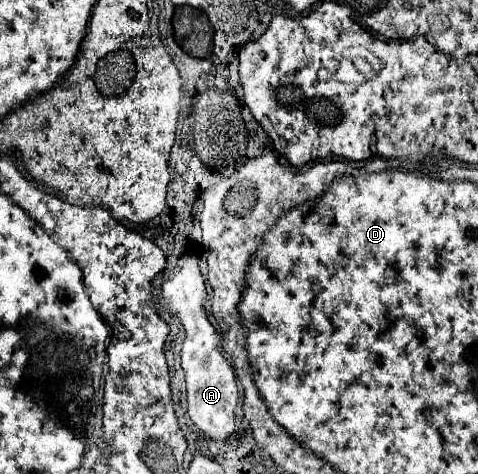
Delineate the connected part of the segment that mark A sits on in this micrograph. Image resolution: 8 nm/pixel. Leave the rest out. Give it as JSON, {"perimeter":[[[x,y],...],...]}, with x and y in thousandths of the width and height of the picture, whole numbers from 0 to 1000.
{"perimeter":[[[412,553],[379,565],[362,578],[341,603],[341,633],[349,650],[379,675],[387,692],[387,722],[379,738],[379,772],[387,781],[387,810],[391,810],[391,873],[412,907],[421,907],[441,928],[475,928],[479,916],[492,907],[492,857],[500,844],[496,797],[483,768],[462,755],[441,755],[441,738],[450,734],[450,692],[429,667],[425,637],[429,637],[429,595],[416,574]]]}

